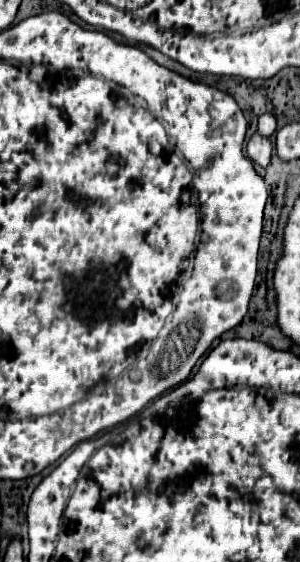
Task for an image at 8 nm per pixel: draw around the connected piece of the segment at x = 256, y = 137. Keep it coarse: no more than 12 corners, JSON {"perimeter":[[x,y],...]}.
{"perimeter":[[252,134],[246,152],[248,158],[262,168],[270,164],[270,138]]}

